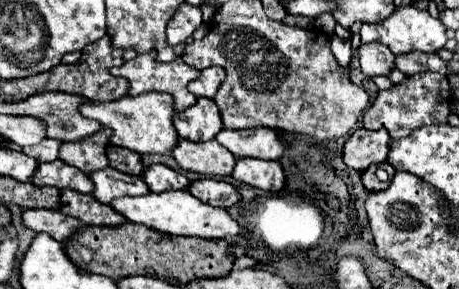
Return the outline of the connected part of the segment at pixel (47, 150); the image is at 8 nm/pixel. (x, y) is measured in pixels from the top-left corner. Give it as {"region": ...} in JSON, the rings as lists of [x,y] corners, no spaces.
{"region":[[[45,138],[45,142],[39,142],[35,146],[25,146],[23,152],[39,162],[53,162],[59,158],[59,148],[61,148],[61,140],[51,140],[51,138]]]}

